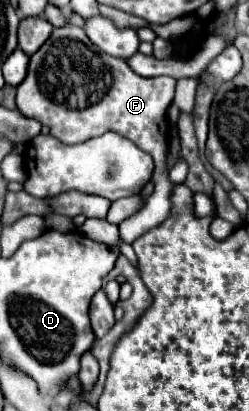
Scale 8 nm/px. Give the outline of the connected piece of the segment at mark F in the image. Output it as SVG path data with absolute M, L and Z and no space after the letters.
M74 25L54 29L50 39L30 57L28 75L16 87L18 111L48 125L50 133L66 145L88 141L106 131L116 131L152 155L156 165L152 175L154 191L140 211L120 223L120 237L126 243L132 243L146 231L164 223L172 209L170 197L176 185L168 177L166 153L172 129L166 109L174 99L174 87L174 77L146 79L136 75L124 59L100 51L90 43L84 29Z

